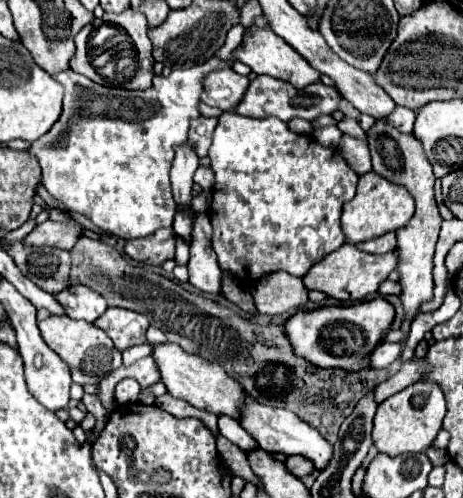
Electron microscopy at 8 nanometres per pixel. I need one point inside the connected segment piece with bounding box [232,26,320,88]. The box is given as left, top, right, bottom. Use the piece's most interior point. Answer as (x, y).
(266, 53)

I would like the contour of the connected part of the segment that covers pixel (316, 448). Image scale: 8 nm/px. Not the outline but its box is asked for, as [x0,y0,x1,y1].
[240,398,334,472]

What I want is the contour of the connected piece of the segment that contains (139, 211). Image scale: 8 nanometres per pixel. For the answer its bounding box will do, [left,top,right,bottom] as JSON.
[30,56,230,240]

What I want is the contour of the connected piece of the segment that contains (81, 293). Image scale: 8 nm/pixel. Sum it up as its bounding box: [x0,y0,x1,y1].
[54,286,108,322]

